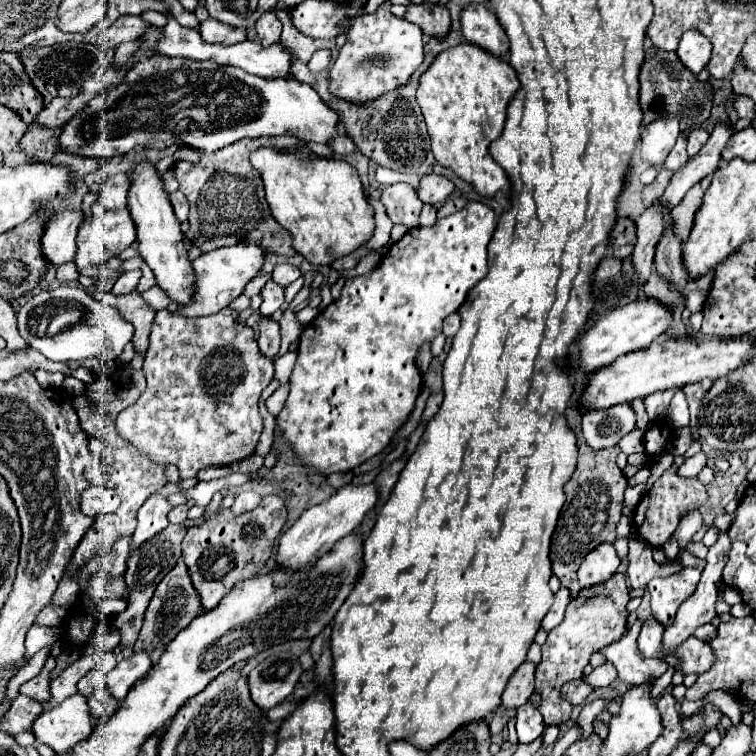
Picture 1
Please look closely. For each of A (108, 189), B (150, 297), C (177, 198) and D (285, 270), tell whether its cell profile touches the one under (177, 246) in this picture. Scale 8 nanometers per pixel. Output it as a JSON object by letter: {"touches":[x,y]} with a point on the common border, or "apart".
{"A":{"touches":[128,191]},"B":{"touches":[164,292]},"C":{"touches":[172,209]},"D":"apart"}

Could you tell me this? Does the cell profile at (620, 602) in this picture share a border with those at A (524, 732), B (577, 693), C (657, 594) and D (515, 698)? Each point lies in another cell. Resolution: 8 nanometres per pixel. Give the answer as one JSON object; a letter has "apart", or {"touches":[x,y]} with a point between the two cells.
{"A":{"touches":[541,716]},"B":{"touches":[562,686]},"C":"apart","D":{"touches":[534,677]}}

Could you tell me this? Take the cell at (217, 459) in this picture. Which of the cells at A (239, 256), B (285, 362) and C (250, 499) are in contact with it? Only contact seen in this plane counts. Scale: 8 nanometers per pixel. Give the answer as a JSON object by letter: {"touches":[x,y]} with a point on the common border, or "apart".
{"A":{"touches":[203,315]},"B":{"touches":[274,368]},"C":"apart"}

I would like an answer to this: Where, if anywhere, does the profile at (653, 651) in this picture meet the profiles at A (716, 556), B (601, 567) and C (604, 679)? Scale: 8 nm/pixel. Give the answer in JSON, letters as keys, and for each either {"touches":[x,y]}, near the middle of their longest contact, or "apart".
{"A":{"touches":[660,642]},"B":"apart","C":"apart"}

